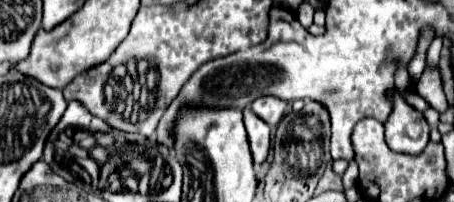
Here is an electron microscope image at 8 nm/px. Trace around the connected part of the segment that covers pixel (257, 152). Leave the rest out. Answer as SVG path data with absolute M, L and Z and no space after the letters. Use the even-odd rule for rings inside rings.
M249 107L243 109L243 121L245 121L245 129L249 135L249 143L251 143L253 163L263 165L269 157L269 151L271 151L271 129Z

